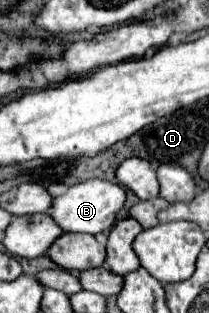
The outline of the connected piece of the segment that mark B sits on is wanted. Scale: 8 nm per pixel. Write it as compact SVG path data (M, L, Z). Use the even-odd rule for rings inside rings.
M86 180L70 186L66 194L54 198L50 216L64 232L98 234L112 228L112 224L116 222L116 214L124 208L124 202L126 202L126 190L120 184L108 180Z

